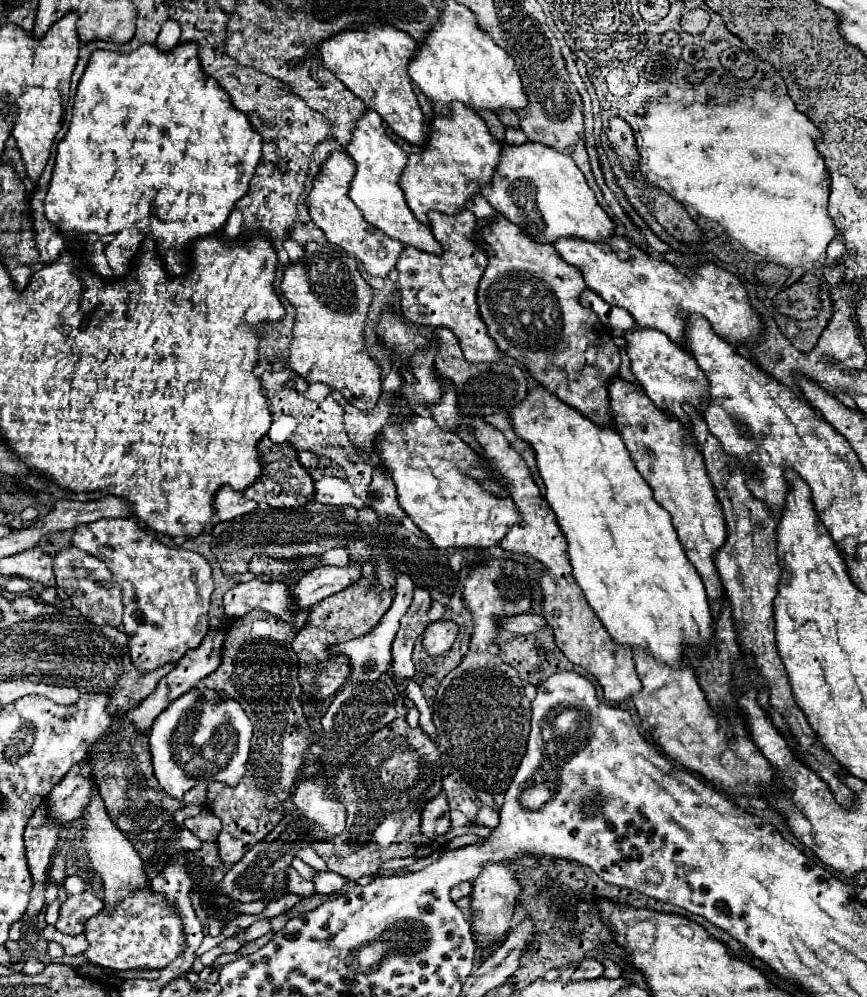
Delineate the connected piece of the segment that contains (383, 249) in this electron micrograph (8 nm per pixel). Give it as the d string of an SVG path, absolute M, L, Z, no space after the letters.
M332 152L322 162L320 172L316 174L316 178L312 182L312 190L306 196L306 206L308 206L310 218L318 228L322 228L322 232L326 234L326 238L332 244L342 246L346 252L354 254L364 264L368 274L388 276L388 272L396 266L396 260L402 254L404 244L388 238L384 232L376 232L376 228L364 220L364 216L356 208L356 204L352 204L348 200L348 186L350 186L352 176L354 176L352 158L348 158L346 152Z

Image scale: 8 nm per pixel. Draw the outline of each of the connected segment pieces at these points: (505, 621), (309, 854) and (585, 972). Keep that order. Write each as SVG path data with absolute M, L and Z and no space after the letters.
M518 614L516 618L500 618L500 628L516 632L516 634L538 632L544 626L546 626L546 620L542 616L534 616L534 614Z
M310 848L310 850L300 850L300 854L296 854L302 862L306 862L308 866L312 866L314 870L326 870L324 860L320 860L320 856Z
M586 958L578 964L576 972L572 974L572 980L594 980L600 978L602 974L604 974L604 966L594 958Z

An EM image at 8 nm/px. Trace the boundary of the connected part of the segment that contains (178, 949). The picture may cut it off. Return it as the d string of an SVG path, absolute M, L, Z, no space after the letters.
M150 888L138 890L132 898L116 906L116 910L100 910L96 916L88 918L84 936L90 944L84 958L108 970L162 970L188 946L180 916L162 894Z

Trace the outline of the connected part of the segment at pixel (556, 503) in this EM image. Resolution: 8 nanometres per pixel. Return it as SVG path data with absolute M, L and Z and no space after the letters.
M544 386L528 390L524 402L510 410L510 420L516 436L534 448L538 470L546 484L544 498L554 510L558 526L568 542L566 552L574 580L608 634L618 644L650 648L656 660L670 666L684 660L684 644L708 648L714 630L702 578L686 558L670 514L652 498L648 482L634 468L620 432L582 416Z

